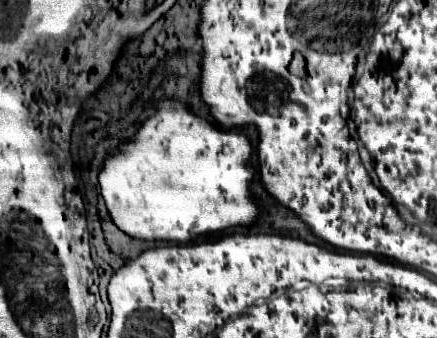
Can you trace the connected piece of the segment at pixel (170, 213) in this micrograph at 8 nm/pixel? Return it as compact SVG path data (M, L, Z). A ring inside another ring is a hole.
M164 100L158 114L144 122L140 132L114 156L104 162L98 182L114 224L132 238L188 242L206 232L218 232L230 226L246 226L258 220L258 206L250 198L248 182L252 168L248 164L252 146L242 130L218 130L206 120L190 114L180 102Z

